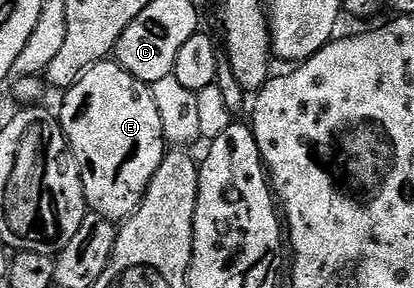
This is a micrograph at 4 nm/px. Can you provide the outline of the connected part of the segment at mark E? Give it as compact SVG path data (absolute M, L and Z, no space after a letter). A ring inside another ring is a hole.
M116 60L97 62L82 74L71 89L64 91L59 109L61 130L69 139L69 150L83 180L85 205L90 211L110 220L131 217L143 200L159 164L165 159L167 143L163 124L159 120L159 108L151 96L149 86L127 72Z

